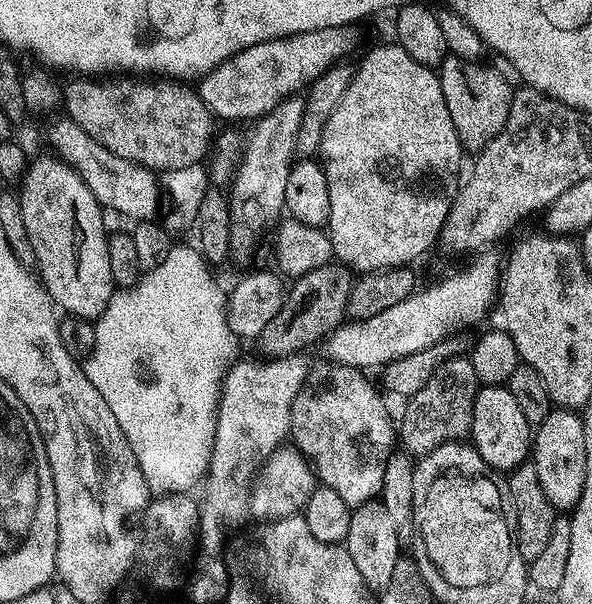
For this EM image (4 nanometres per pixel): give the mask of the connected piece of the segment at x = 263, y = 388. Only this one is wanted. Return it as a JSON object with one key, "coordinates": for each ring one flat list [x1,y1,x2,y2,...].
{"coordinates":[[274,358,271,360,259,360,260,362,237,361,220,388,220,407,216,409,216,435,214,436,214,448,212,449,212,459,208,465,206,481,203,483,204,499,199,499,200,507,200,532,198,535,198,554,204,560,216,560,221,557,220,549,224,546,224,529,232,526,236,522,236,517,240,513,245,513,246,502,240,499,240,494,236,491,236,469,243,462,248,462,251,458,259,459,267,456,281,445,281,442,292,428,292,401,300,391,302,385,302,374,292,367,292,358]]}

